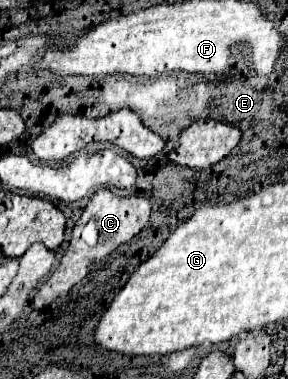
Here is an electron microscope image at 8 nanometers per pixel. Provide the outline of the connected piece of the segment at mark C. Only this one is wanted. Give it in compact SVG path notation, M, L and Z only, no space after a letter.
M109 189L95 191L91 201L87 203L87 207L83 209L79 221L73 227L73 237L69 241L67 253L63 255L61 263L53 269L51 277L43 283L43 287L35 295L35 299L33 299L35 307L41 309L41 307L49 305L53 299L63 297L65 295L63 289L67 291L71 285L79 283L85 277L85 271L89 269L89 265L93 261L103 259L105 255L115 251L117 245L127 243L131 237L135 237L149 223L149 215L151 215L151 201L145 197L137 197L137 195L117 197Z

